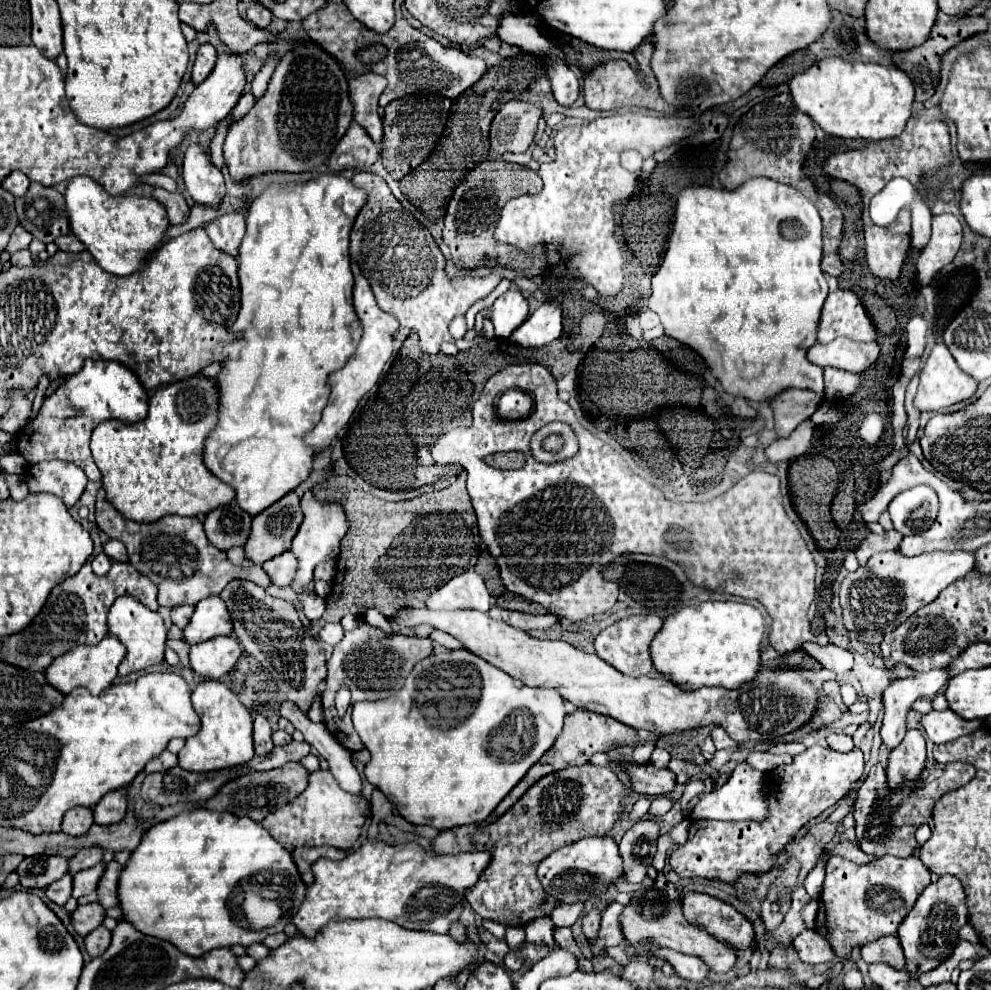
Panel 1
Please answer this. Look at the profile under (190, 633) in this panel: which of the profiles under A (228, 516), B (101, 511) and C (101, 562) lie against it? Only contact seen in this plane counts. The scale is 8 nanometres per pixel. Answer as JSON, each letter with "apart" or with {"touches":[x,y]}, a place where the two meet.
{"A":"apart","B":{"touches":[206,597]},"C":"apart"}

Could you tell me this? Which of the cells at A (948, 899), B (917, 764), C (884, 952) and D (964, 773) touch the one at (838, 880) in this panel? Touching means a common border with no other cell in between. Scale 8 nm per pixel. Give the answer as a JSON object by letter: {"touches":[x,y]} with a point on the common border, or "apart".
{"A":{"touches":[911,908]},"B":"apart","C":{"touches":[877,938]},"D":{"touches":[884,855]}}

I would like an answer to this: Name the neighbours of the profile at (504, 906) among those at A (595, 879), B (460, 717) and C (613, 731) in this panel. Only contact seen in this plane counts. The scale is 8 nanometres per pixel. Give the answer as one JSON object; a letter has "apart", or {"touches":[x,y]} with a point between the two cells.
{"A":{"touches":[552,852]},"B":{"touches":[462,825]},"C":{"touches":[533,784]}}

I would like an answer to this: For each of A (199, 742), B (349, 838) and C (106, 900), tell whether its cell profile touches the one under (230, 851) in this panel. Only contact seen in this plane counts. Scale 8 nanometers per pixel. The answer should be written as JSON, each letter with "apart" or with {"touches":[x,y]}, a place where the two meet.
{"A":"apart","B":{"touches":[269,834]},"C":{"touches":[118,885]}}

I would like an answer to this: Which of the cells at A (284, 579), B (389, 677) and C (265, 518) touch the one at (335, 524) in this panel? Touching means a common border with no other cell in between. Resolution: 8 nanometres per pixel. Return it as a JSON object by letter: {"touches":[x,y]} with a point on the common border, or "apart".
{"A":{"touches":[297,565]},"B":"apart","C":{"touches":[300,523]}}

